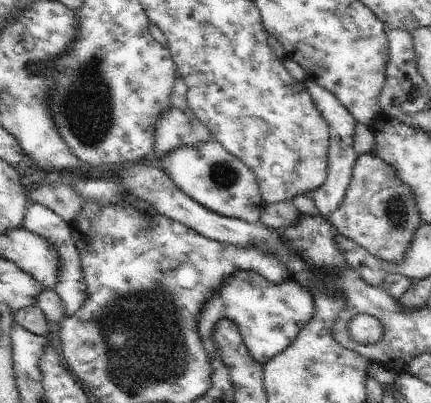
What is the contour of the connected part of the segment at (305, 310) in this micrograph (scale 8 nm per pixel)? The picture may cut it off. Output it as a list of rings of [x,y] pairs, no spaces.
[[[240,268],[214,291],[217,292],[201,305],[198,321],[201,341],[209,344],[215,323],[230,320],[235,323],[239,335],[243,337],[243,343],[251,358],[262,365],[283,352],[317,313],[313,293],[292,277],[275,284],[259,273]]]

